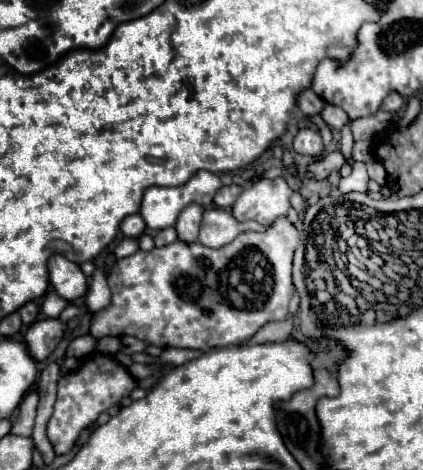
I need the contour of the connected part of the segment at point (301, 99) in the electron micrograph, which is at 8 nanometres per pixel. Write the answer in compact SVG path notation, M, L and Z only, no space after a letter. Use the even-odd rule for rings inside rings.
M305 89L297 95L297 107L303 115L315 115L315 113L321 113L325 101L321 97L317 97L311 89Z

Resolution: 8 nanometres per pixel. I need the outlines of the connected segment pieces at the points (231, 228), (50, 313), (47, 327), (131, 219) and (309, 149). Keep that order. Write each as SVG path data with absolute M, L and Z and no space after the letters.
M211 207L211 209L205 209L205 213L203 213L199 243L217 249L217 247L231 243L245 229L261 229L261 227L253 225L253 221L241 223L241 221L233 219L233 215L227 209Z
M49 291L43 299L43 305L41 305L41 311L45 317L59 317L59 313L65 309L67 301L61 299L55 291Z
M59 319L35 321L23 337L25 345L29 347L29 355L33 355L37 363L47 359L53 353L53 349L57 347L57 343L61 341L63 331L65 331L65 325Z
M137 213L127 215L127 217L123 219L123 223L121 223L121 231L123 231L127 237L137 239L137 237L143 235L143 231L145 231L145 221L143 221L141 215L137 215Z
M303 127L303 129L299 129L299 133L293 139L293 149L297 153L315 157L315 155L321 155L321 151L323 151L323 139L317 129Z

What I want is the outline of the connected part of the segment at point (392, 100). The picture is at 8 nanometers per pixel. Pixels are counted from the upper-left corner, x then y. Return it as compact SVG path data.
M391 91L391 93L385 97L381 109L383 109L383 111L401 111L401 107L405 107L405 103L407 103L405 97L401 97L397 91Z

